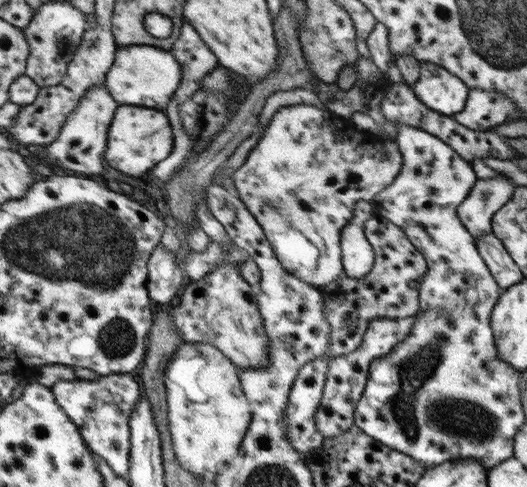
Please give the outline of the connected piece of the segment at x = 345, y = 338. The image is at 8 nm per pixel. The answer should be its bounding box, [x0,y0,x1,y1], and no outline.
[284,215,427,455]

